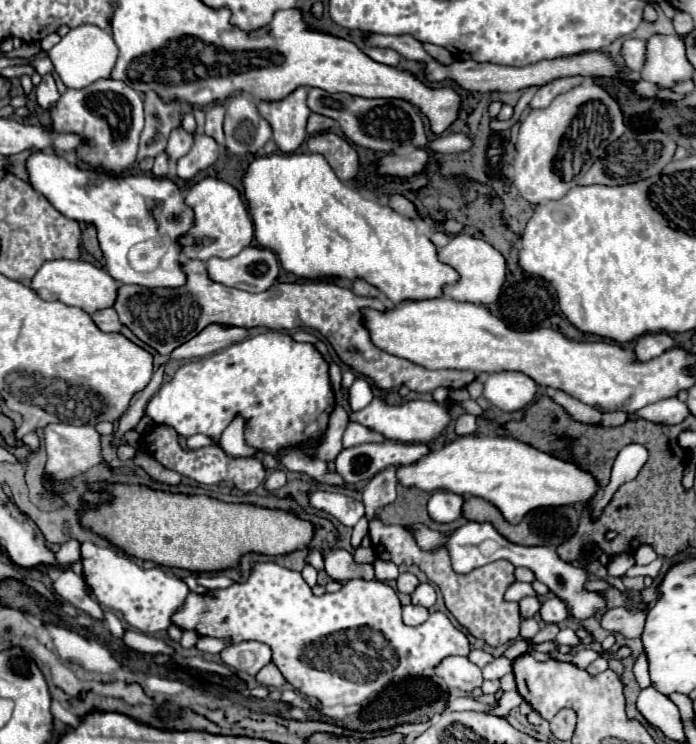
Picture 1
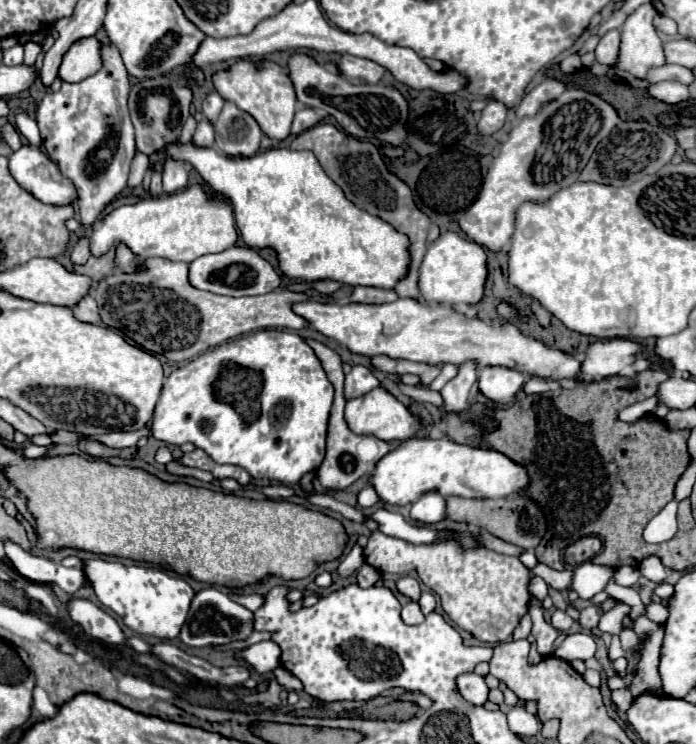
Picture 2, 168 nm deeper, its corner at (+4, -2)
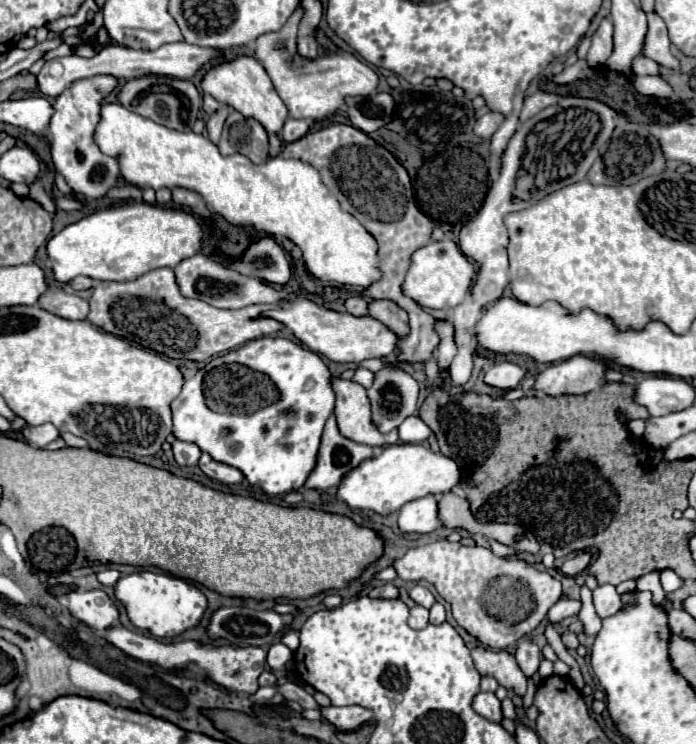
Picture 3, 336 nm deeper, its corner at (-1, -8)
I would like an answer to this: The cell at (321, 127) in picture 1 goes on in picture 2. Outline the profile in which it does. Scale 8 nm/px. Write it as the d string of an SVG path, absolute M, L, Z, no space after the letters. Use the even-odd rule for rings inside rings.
M299 108L299 110L295 112L295 118L293 118L291 134L297 136L297 134L301 134L303 130L315 126L319 120L321 120L321 116L319 116L315 110L311 110L311 108Z

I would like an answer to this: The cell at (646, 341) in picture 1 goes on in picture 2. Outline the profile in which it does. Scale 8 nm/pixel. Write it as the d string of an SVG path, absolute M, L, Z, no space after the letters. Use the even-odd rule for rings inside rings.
M615 338L605 342L593 342L581 356L579 378L595 380L595 378L609 378L617 374L625 374L627 366L635 362L639 354L639 346L631 340Z

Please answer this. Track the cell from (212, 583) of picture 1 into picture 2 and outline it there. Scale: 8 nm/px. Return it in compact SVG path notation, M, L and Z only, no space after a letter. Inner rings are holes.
M253 594L253 596L231 596L233 600L237 600L239 604L243 604L245 608L249 608L249 610L257 610L259 606L263 606L263 602L265 602L265 598L263 596L259 596L259 594Z

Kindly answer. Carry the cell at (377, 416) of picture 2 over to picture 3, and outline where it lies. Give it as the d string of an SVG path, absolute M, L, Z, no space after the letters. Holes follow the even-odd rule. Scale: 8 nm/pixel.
M332 378L332 388L336 392L334 412L338 418L338 428L346 438L368 446L398 444L398 428L384 434L372 420L370 398L364 386L352 380Z

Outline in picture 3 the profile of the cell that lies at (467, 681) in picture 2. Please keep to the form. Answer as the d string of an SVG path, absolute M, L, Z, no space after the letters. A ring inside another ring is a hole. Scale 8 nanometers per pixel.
M478 692L474 696L474 700L472 700L472 706L486 720L492 720L492 722L500 722L502 720L500 700L492 692Z

